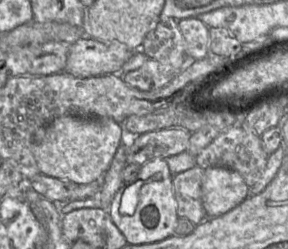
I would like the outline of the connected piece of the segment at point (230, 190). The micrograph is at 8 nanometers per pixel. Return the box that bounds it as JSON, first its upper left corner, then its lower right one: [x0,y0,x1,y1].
[201,167,250,218]

